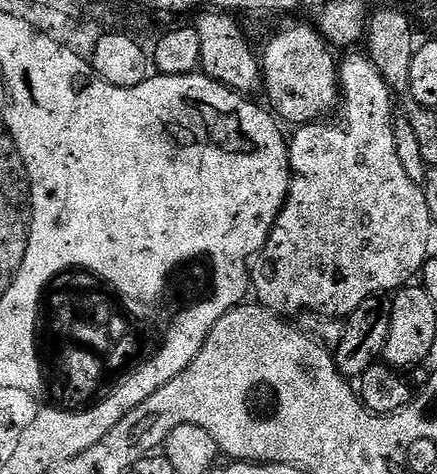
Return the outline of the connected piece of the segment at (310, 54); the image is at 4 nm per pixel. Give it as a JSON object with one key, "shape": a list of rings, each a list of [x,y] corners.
{"shape":[[[299,24],[296,28],[281,29],[264,46],[263,52],[261,50],[262,83],[271,99],[270,107],[276,113],[287,108],[287,116],[295,126],[314,124],[334,113],[341,100],[337,56],[335,60],[334,54],[314,27]]]}

